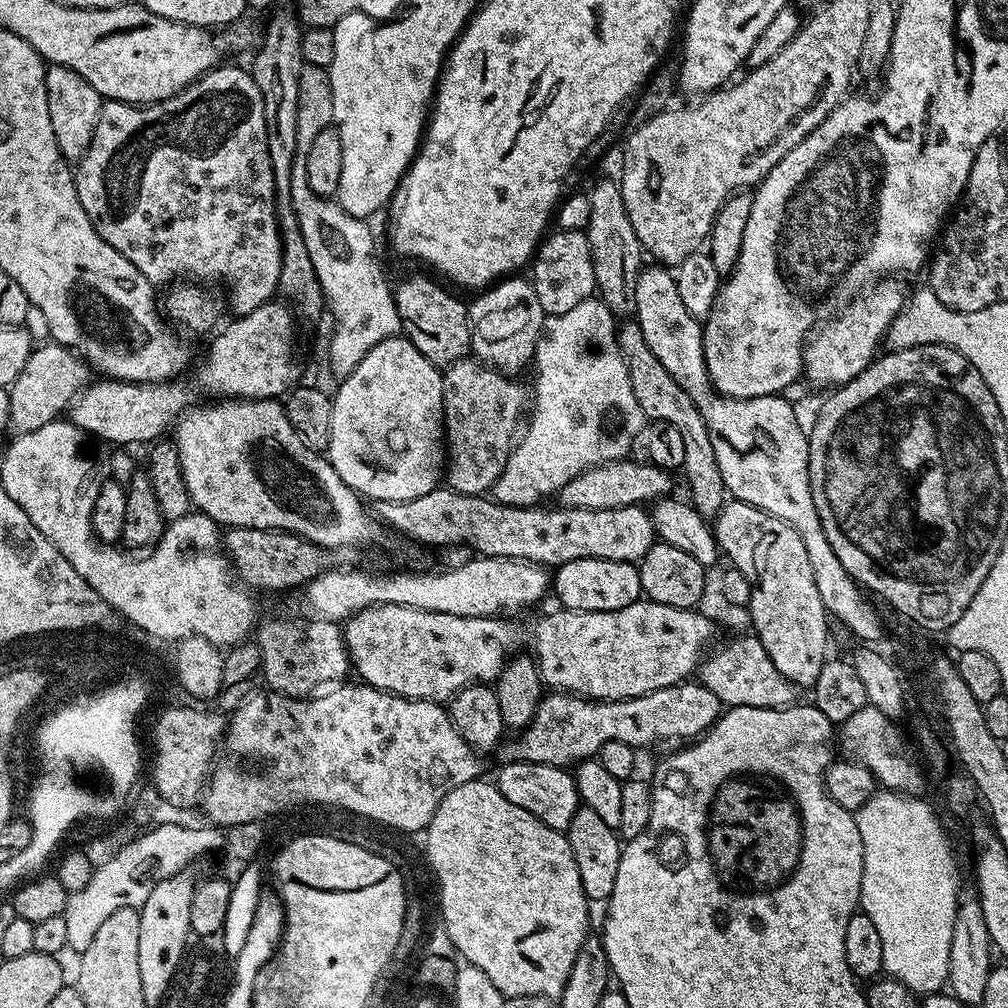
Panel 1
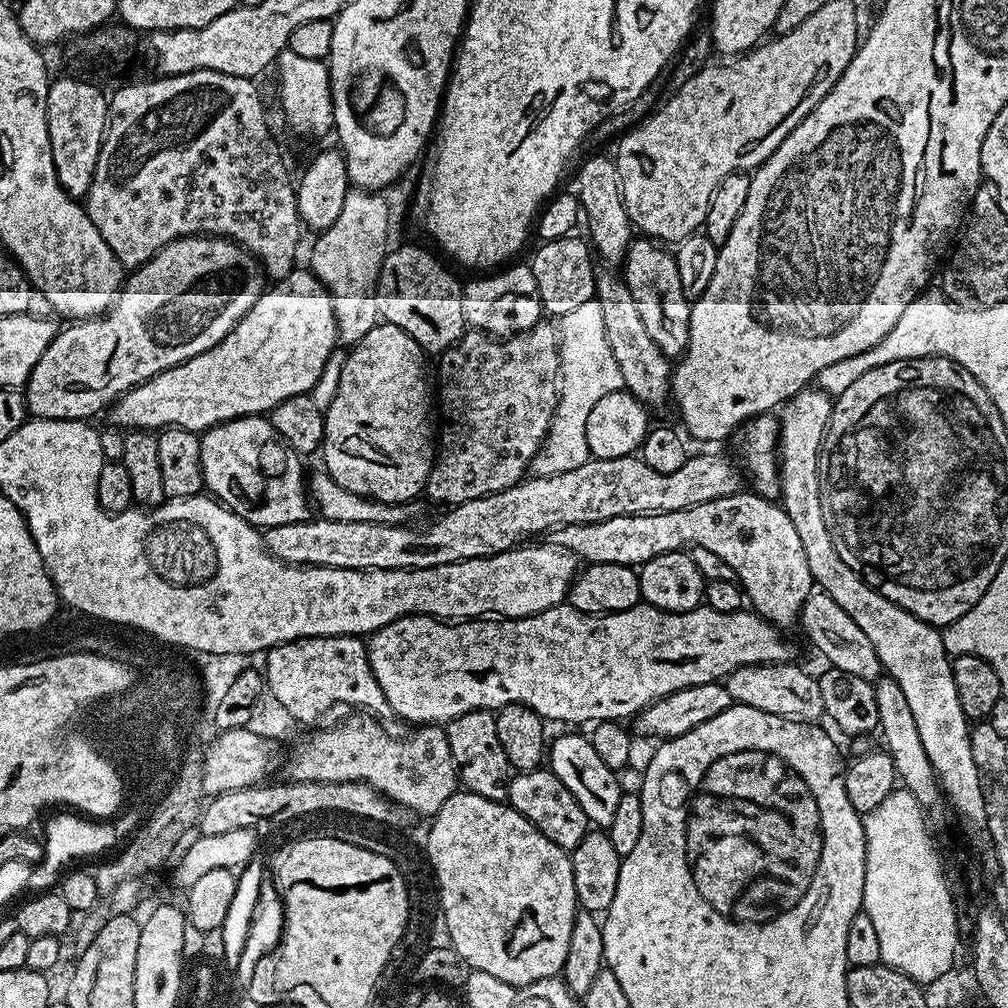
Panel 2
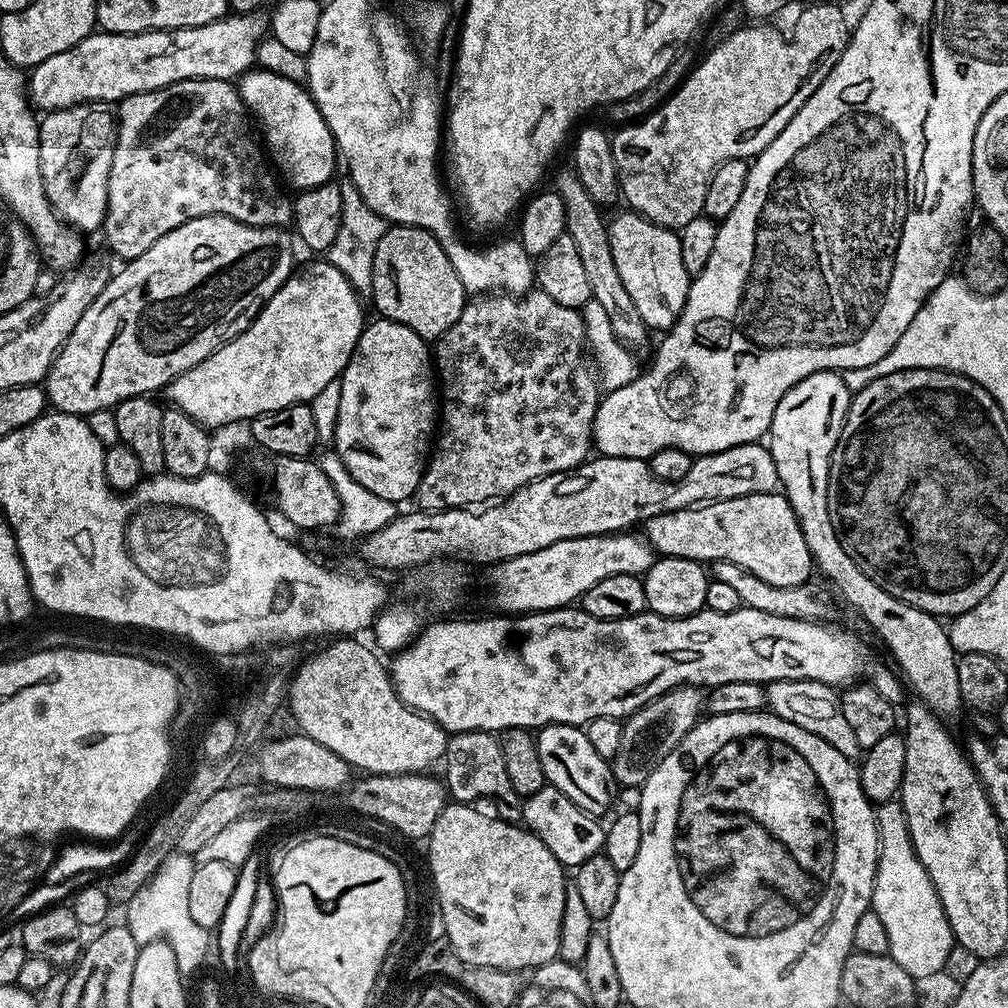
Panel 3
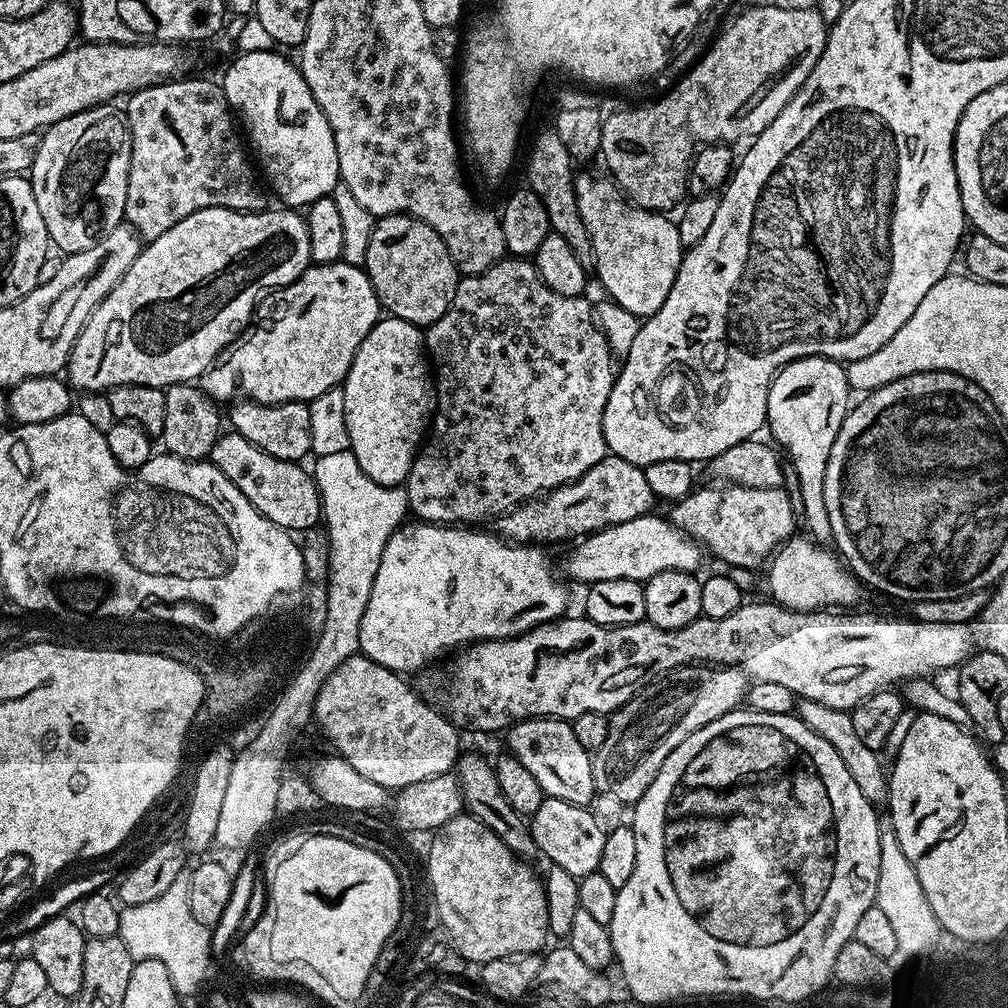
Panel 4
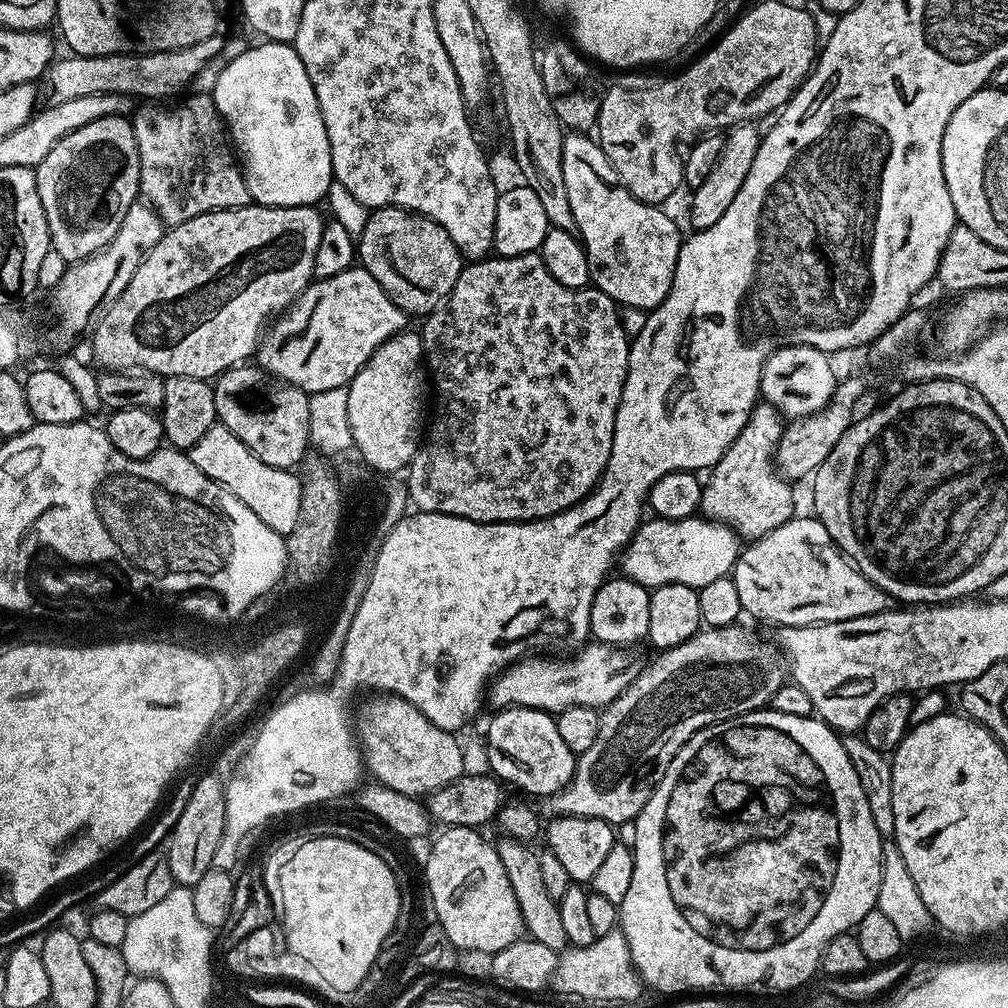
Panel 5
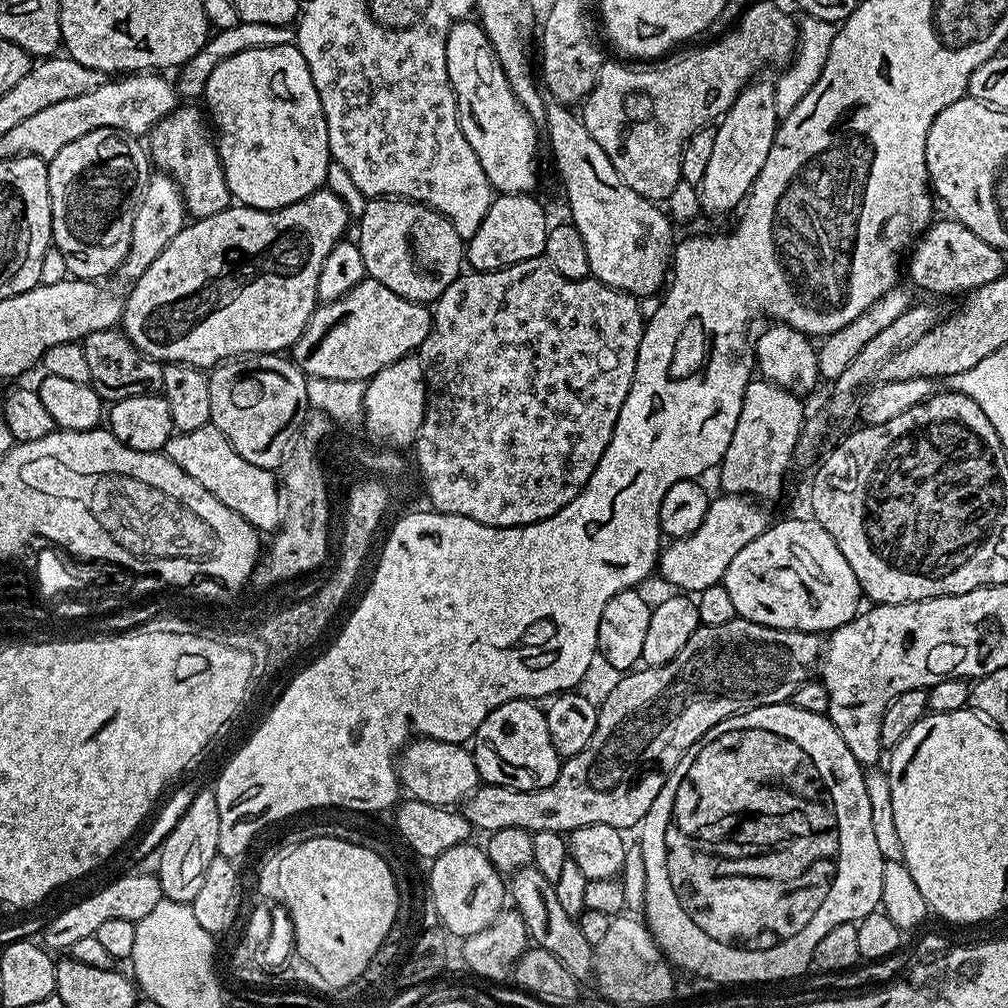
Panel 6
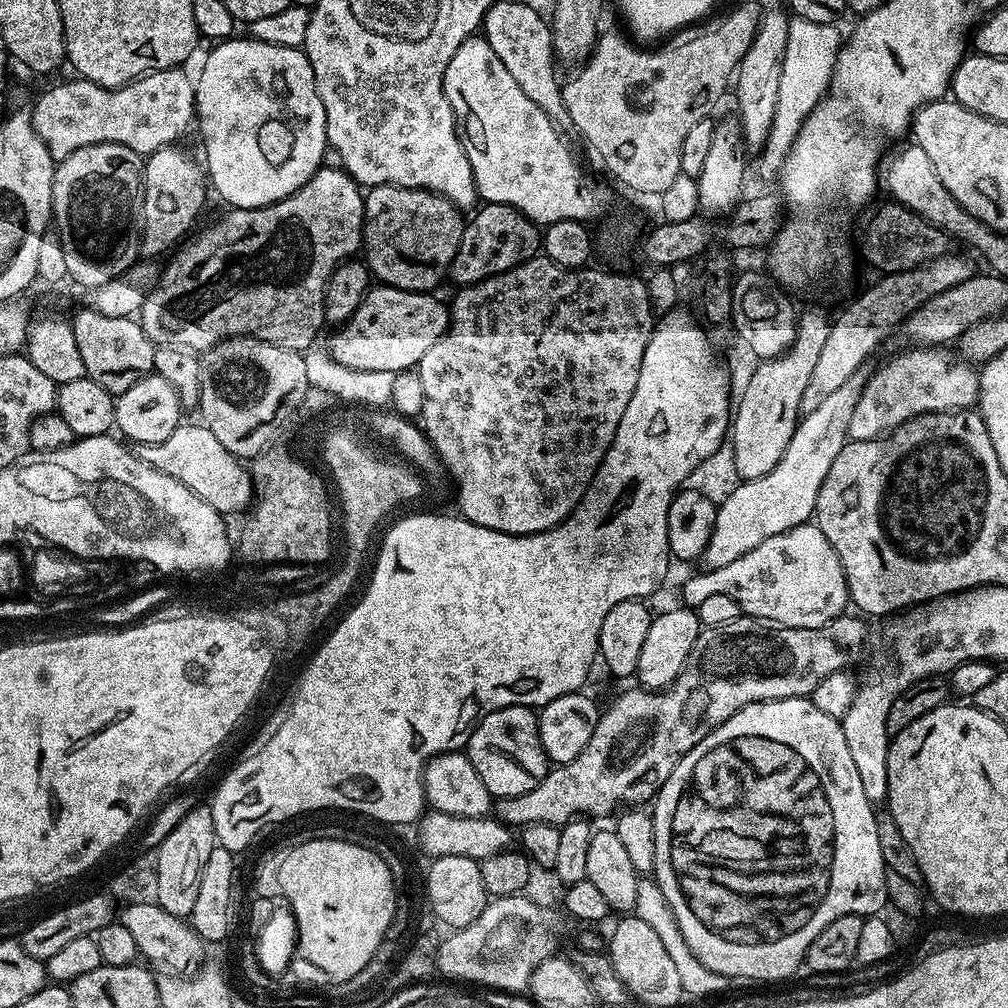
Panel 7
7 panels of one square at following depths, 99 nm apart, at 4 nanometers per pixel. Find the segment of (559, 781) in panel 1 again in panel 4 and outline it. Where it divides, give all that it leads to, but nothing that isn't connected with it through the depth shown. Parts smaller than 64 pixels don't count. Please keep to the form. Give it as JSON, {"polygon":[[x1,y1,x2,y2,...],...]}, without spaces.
{"polygon":[[549,796,530,817,530,827,537,853,541,857,544,855,549,865,562,866,562,870,567,870,569,874,574,874,578,878,600,871,602,846,606,846,605,825,600,825,588,811,585,805,571,804]]}

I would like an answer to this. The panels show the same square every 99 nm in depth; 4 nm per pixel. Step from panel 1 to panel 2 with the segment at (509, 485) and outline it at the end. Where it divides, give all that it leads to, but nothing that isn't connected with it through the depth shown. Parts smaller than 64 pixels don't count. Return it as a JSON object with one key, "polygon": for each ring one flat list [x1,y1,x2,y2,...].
{"polygon":[[595,298,582,302,570,314,559,317,560,333,560,378,558,381,558,399,556,413,552,415,552,424,548,436,542,445,542,454,532,461,531,471,538,476,553,476,566,470,574,470,590,459,586,440,586,418,590,410,598,406,602,398,611,392,624,388,622,370,614,362,610,342,606,342,606,326,602,319,602,306]]}

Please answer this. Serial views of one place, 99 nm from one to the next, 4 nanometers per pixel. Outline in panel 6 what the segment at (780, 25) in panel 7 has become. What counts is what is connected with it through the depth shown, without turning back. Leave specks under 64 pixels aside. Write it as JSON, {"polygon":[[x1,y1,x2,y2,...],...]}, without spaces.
{"polygon":[[753,79,742,89,732,107,715,125,714,154,698,186,700,207,705,213,739,209,758,178,758,170,766,163,766,154,770,154,778,127,776,85,771,79,760,79]]}

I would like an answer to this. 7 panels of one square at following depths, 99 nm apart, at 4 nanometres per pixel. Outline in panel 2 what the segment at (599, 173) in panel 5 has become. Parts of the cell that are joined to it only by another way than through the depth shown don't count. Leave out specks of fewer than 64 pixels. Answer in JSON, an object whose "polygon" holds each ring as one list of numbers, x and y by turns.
{"polygon":[[651,238,633,239,628,255,624,257,622,275,630,290,630,298,634,298,638,305,638,315,642,317,642,323,650,338,654,338,654,346,658,346,664,356,680,358,688,345,692,305,682,294,676,257,669,249,667,252,664,248,667,247]]}

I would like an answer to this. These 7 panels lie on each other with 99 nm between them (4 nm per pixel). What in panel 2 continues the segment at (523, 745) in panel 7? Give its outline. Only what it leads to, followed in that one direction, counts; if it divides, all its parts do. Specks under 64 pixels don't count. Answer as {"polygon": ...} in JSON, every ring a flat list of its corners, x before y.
{"polygon":[[568,730,565,736,560,736,556,741,551,741,546,752,546,760,550,765,550,771,558,778,562,778,562,786,574,794,578,806,582,806,582,811,586,813,589,825,600,830,607,830,610,822,614,822,614,813,618,807,622,795,620,788,621,777,598,758,598,753,594,750,591,739,587,735,579,736,579,731]]}

